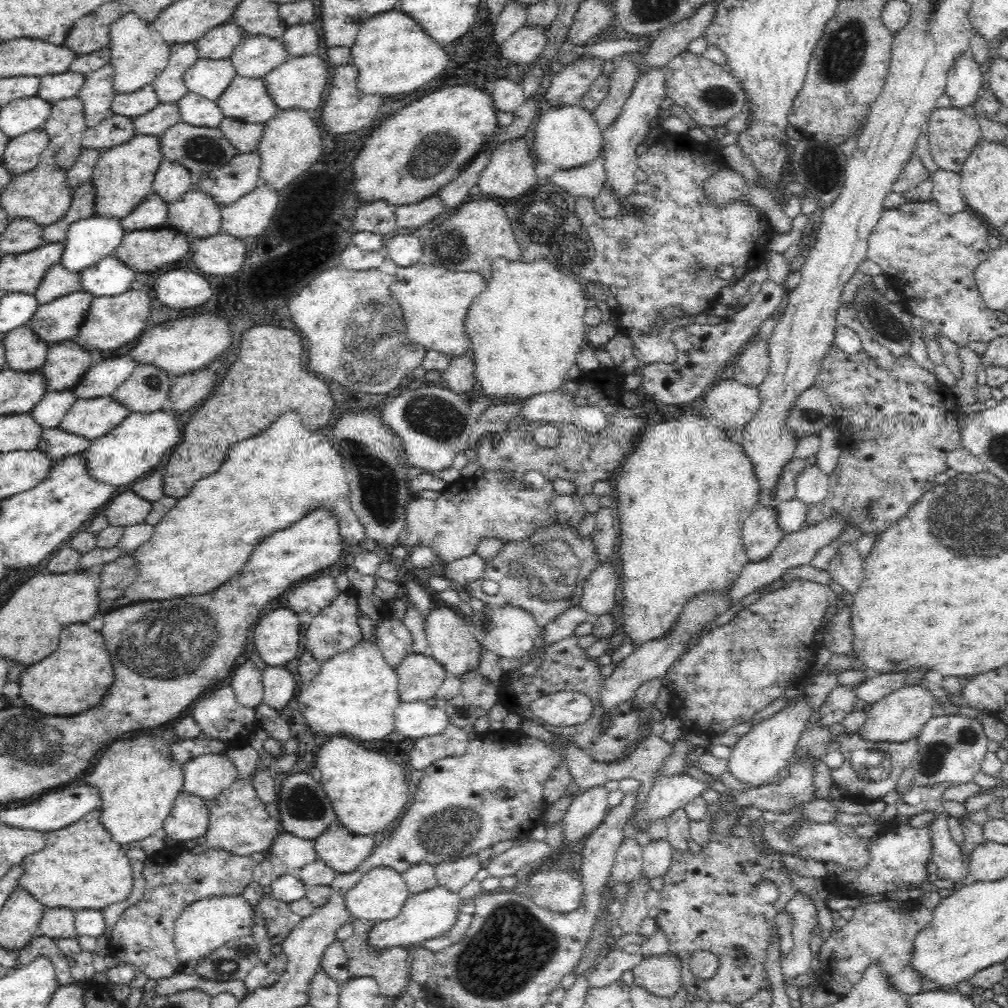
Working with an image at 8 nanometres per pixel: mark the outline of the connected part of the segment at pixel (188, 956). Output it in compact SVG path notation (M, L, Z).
M241 894L214 895L191 902L176 919L174 928L176 956L181 971L192 972L194 965L208 956L209 952L229 940L252 935L252 928L254 928L254 910Z

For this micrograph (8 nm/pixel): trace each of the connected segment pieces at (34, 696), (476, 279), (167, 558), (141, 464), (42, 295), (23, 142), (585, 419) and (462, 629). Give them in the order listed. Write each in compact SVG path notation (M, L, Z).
M82 622L68 625L68 634L62 634L60 648L50 658L24 668L19 682L26 704L42 714L70 716L94 708L114 682L114 670L102 634L90 630Z
M417 262L406 268L398 268L390 291L404 311L408 337L427 351L442 352L455 359L473 348L464 320L473 300L484 292L486 286L478 272L455 272L436 264Z
M290 410L286 412L284 416L280 416L280 420L276 420L266 432L262 432L260 436L254 436L250 440L244 440L240 444L234 444L228 452L228 458L226 462L222 464L222 468L212 474L210 478L204 478L204 480L198 480L194 484L194 488L190 490L189 496L178 500L178 504L154 528L154 534L146 541L143 542L136 550L134 550L134 559L139 562L138 569L140 569L140 574L136 578L136 582L126 588L122 593L122 596L126 598L131 598L133 602L140 600L166 600L170 596L184 596L184 594L198 594L203 595L204 593L213 591L218 584L224 584L226 580L230 580L230 576L238 574L238 570L244 566L244 562L248 560L250 552L254 550L254 546L264 540L266 536L278 532L278 530L284 530L292 524L296 524L298 520L302 520L306 514L314 512L314 510L320 510L320 508L326 508L330 510L330 514L334 516L334 520L337 522L337 527L339 528L339 535L346 545L356 545L362 544L365 540L365 530L360 522L356 513L350 508L350 502L348 502L348 478L346 478L346 468L344 468L344 458L338 454L338 450L334 448L334 442L330 436L318 432L318 430L308 430L306 426L302 426L302 420L300 420L300 414L296 410Z
M160 409L150 412L132 411L114 430L100 438L91 440L86 450L88 473L98 481L114 486L124 486L138 481L144 474L162 462L171 448L182 441L180 414L172 409Z
M62 263L53 264L35 292L38 304L43 305L65 294L83 290L81 272L71 272Z
M42 128L10 138L2 156L2 165L8 167L13 176L28 172L38 164L40 155L49 144L48 133Z
M562 389L532 395L529 399L522 401L525 405L515 418L526 417L533 425L546 421L549 421L550 424L573 424L576 428L585 430L589 434L602 431L607 425L606 415L597 406L578 405L578 403L574 401L574 398L575 392L564 391Z
M435 602L433 608L425 616L425 633L431 655L440 661L446 670L462 675L476 670L480 660L481 644L470 632L465 617L460 615L457 610L446 604Z

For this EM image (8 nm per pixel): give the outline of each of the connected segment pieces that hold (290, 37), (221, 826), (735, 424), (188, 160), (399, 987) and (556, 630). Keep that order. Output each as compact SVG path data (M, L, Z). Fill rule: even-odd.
M313 21L288 26L281 39L290 56L314 53L320 46L318 26Z
M251 777L245 783L236 780L218 798L205 803L210 809L206 848L236 853L238 856L248 856L254 852L269 853L271 844L279 836L280 824L274 822L264 809L264 803L252 788Z
M734 377L718 379L703 398L711 416L726 429L740 430L760 410L760 391L756 384L746 385Z
M184 121L175 124L160 135L160 146L163 157L180 162L188 168L195 184L202 176L224 168L232 162L234 156L238 156L238 149L226 139L226 135L220 128L206 128L192 126Z
M356 919L354 922L355 930L352 938L343 940L344 950L348 959L348 971L350 977L372 976L378 981L381 993L385 997L401 995L409 985L411 973L408 972L408 959L411 955L404 947L390 947L381 949L372 949L372 945L368 943L368 936L374 928L374 921L364 921Z
M576 605L562 611L552 622L549 622L545 627L545 639L543 644L550 644L552 641L560 640L561 638L574 635L574 630L584 624L584 622L595 623L598 620L588 611L584 611L580 605Z

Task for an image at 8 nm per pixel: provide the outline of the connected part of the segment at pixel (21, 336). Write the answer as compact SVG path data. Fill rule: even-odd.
M15 328L7 332L4 338L6 367L22 372L40 369L47 362L50 345L40 339L32 328Z

